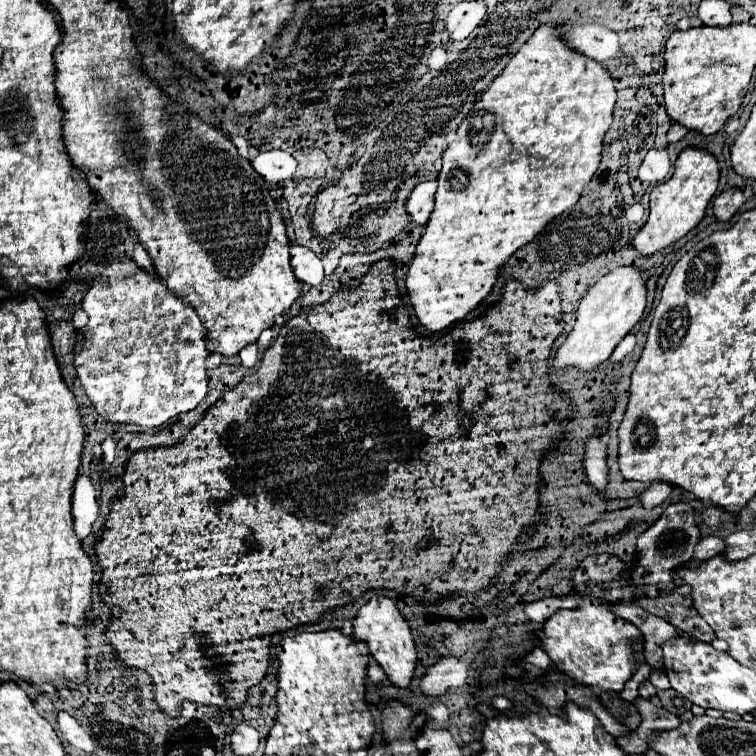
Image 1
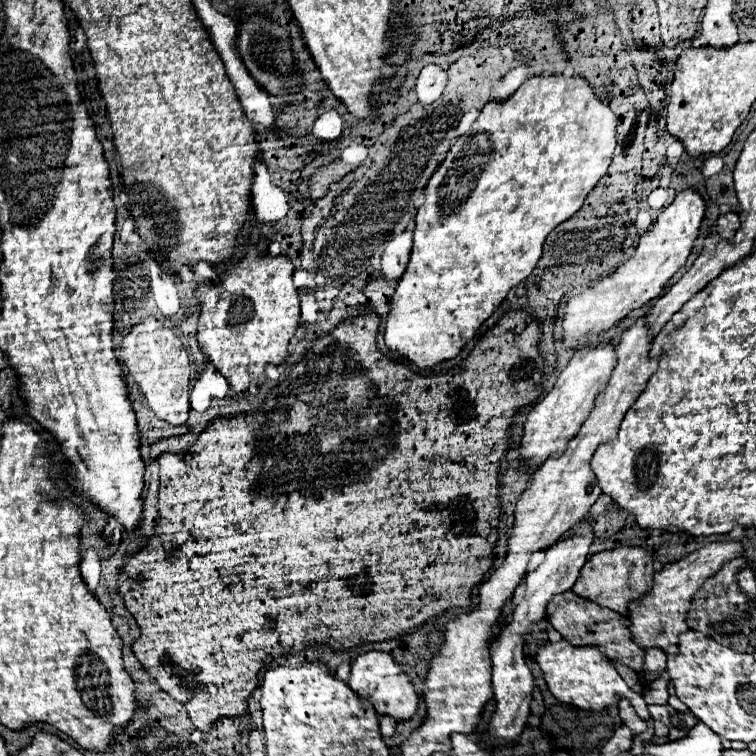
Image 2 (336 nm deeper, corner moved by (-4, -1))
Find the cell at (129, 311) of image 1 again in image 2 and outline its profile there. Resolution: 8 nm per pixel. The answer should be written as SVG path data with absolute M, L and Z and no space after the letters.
M146 318L142 324L134 326L128 336L122 340L122 348L118 354L124 360L128 376L142 388L150 408L156 412L160 420L170 422L172 426L180 426L188 420L190 412L190 360L180 342L180 338L156 318Z

